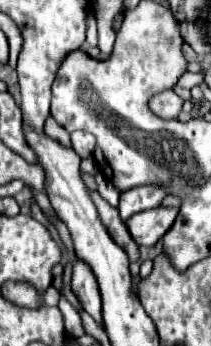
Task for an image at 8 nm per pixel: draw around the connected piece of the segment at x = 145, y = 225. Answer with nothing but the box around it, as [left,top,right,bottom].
[125,206,179,246]

